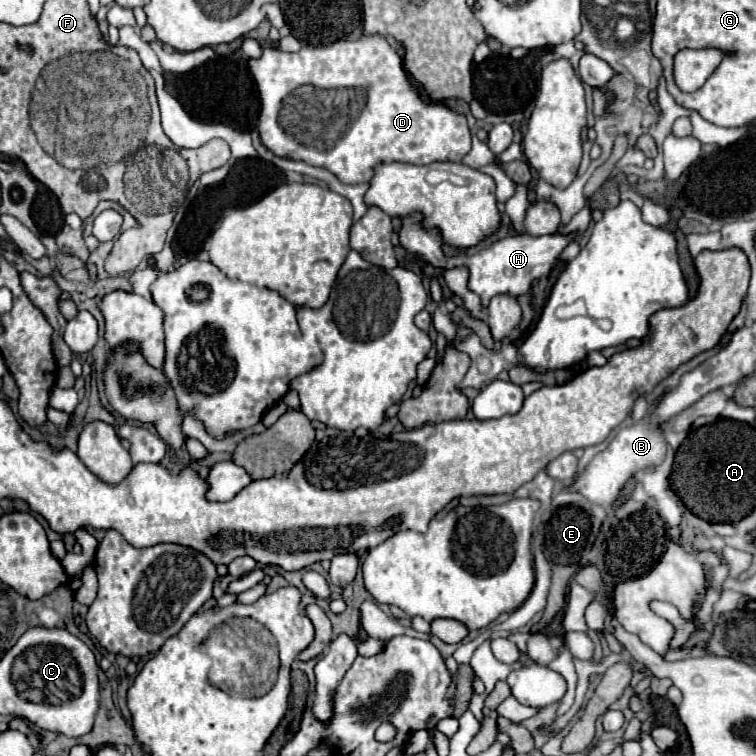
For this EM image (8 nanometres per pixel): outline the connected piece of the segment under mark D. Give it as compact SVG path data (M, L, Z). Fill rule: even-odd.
M363 35L355 41L341 39L341 41L335 41L331 45L323 45L323 47L305 45L297 53L285 53L285 51L279 51L275 47L267 47L267 49L263 49L263 55L259 59L249 59L249 69L251 69L251 75L257 83L257 91L259 91L259 99L261 99L259 135L261 135L263 145L267 149L271 149L277 157L299 159L299 161L305 161L309 165L325 167L341 183L349 183L349 185L369 183L369 175L373 175L373 167L377 167L377 163L391 163L397 159L401 159L403 163L417 163L417 165L429 165L433 161L461 161L471 149L471 131L467 127L465 115L455 113L443 101L431 101L429 97L425 97L421 87L405 71L403 59L399 57L399 53L387 43L387 39L383 35Z

